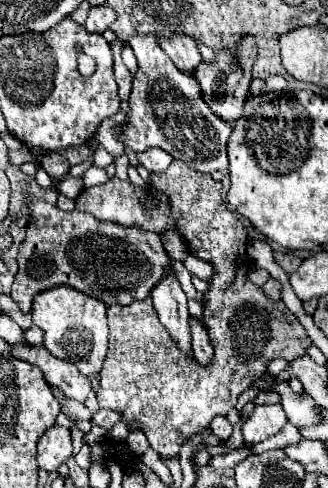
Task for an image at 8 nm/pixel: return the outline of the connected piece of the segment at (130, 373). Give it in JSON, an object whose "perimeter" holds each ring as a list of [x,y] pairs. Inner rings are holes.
{"perimeter":[[[172,161],[170,167],[162,173],[152,173],[150,181],[156,189],[164,191],[170,197],[172,213],[176,215],[176,223],[180,235],[188,241],[190,253],[212,263],[216,275],[208,281],[210,291],[204,295],[204,317],[208,325],[208,335],[212,337],[214,359],[210,365],[200,365],[198,361],[186,357],[170,339],[168,331],[160,325],[158,315],[152,307],[152,299],[134,301],[130,305],[112,305],[108,307],[108,325],[110,325],[110,345],[108,355],[102,365],[100,375],[100,391],[96,393],[98,405],[102,409],[112,409],[122,415],[124,423],[136,421],[140,429],[146,433],[150,447],[156,449],[162,457],[178,457],[182,443],[196,433],[208,429],[210,421],[216,415],[226,415],[232,407],[236,407],[236,399],[242,391],[250,387],[258,373],[264,373],[266,363],[272,359],[292,361],[296,357],[306,355],[306,349],[312,345],[306,329],[300,325],[296,315],[284,305],[284,301],[268,301],[260,287],[246,279],[246,227],[234,213],[226,207],[220,191],[222,183],[214,181],[208,173],[200,173],[184,165],[182,161]]]}

